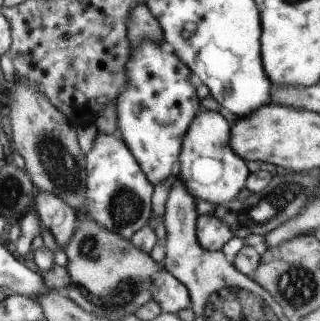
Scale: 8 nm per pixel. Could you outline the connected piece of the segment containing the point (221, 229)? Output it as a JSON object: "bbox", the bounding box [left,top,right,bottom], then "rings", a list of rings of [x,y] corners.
{"bbox":[196,213,234,251],"rings":[[[213,213],[198,216],[196,231],[198,243],[208,251],[222,250],[222,247],[234,237],[228,225]]]}

